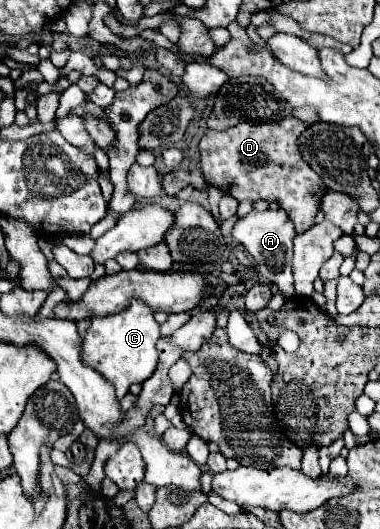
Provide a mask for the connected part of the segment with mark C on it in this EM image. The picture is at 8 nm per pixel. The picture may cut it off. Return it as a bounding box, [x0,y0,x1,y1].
[83,298,161,398]

